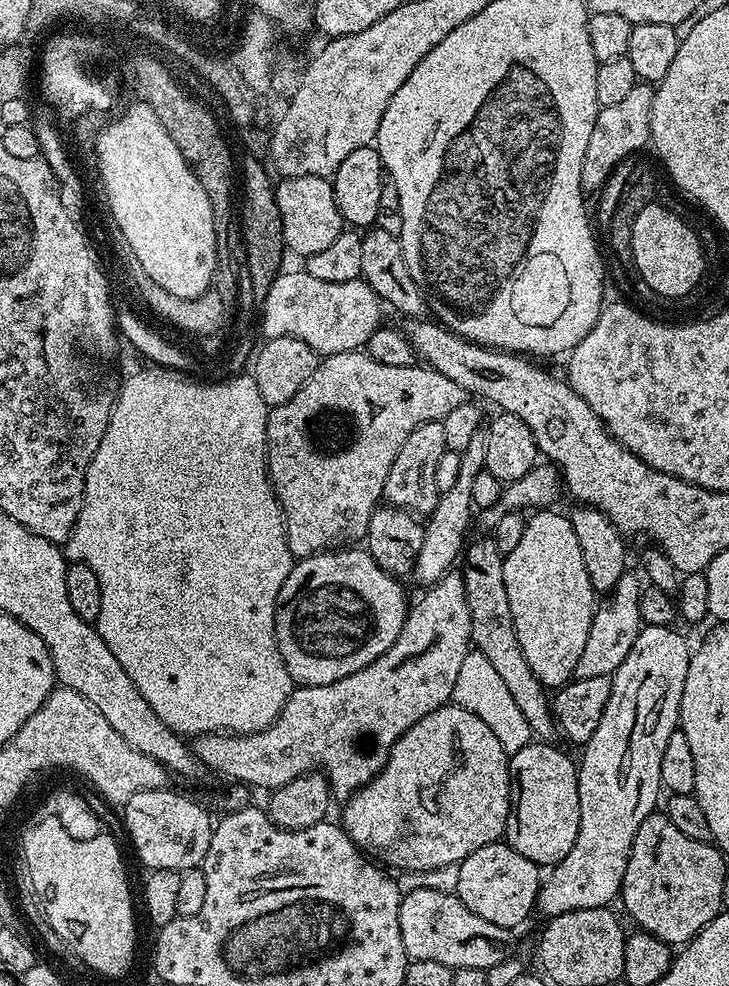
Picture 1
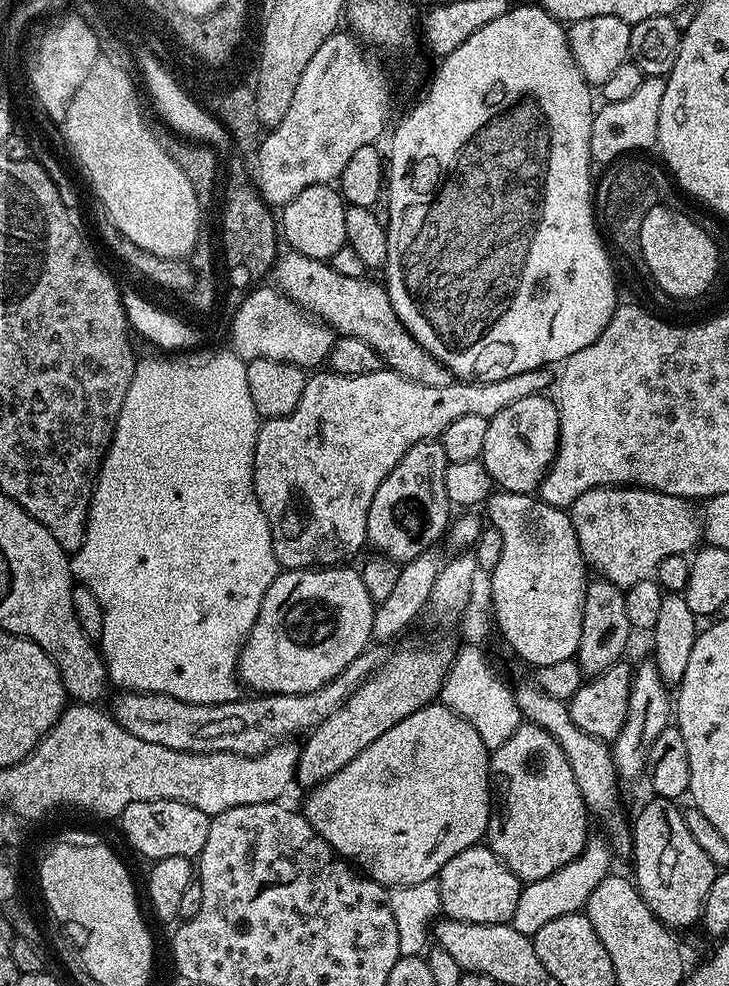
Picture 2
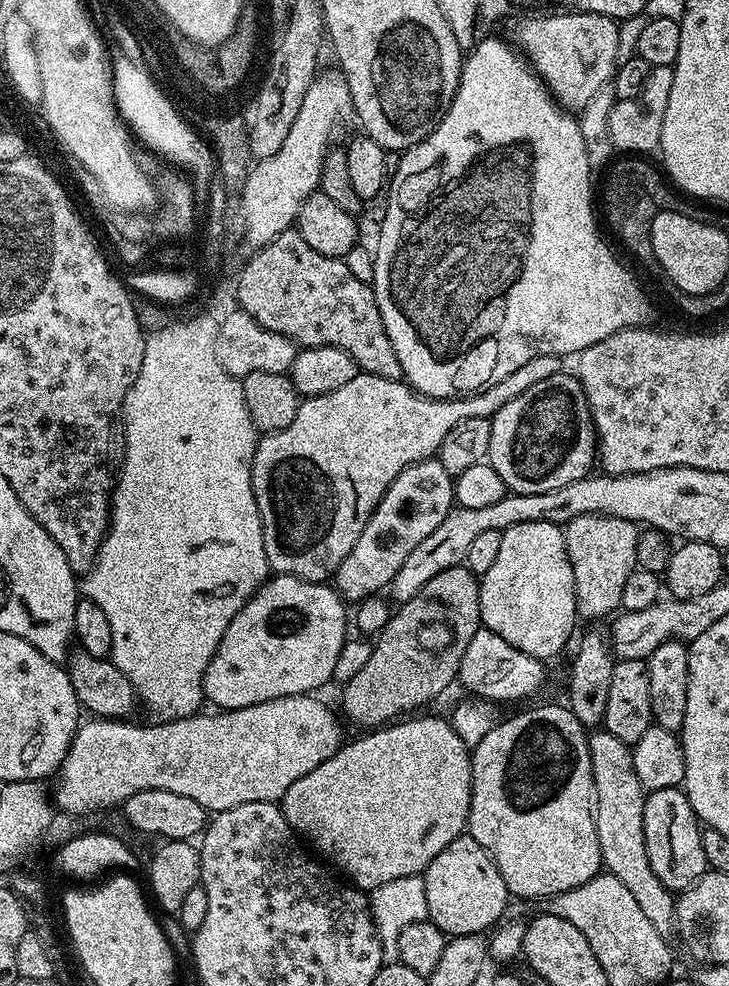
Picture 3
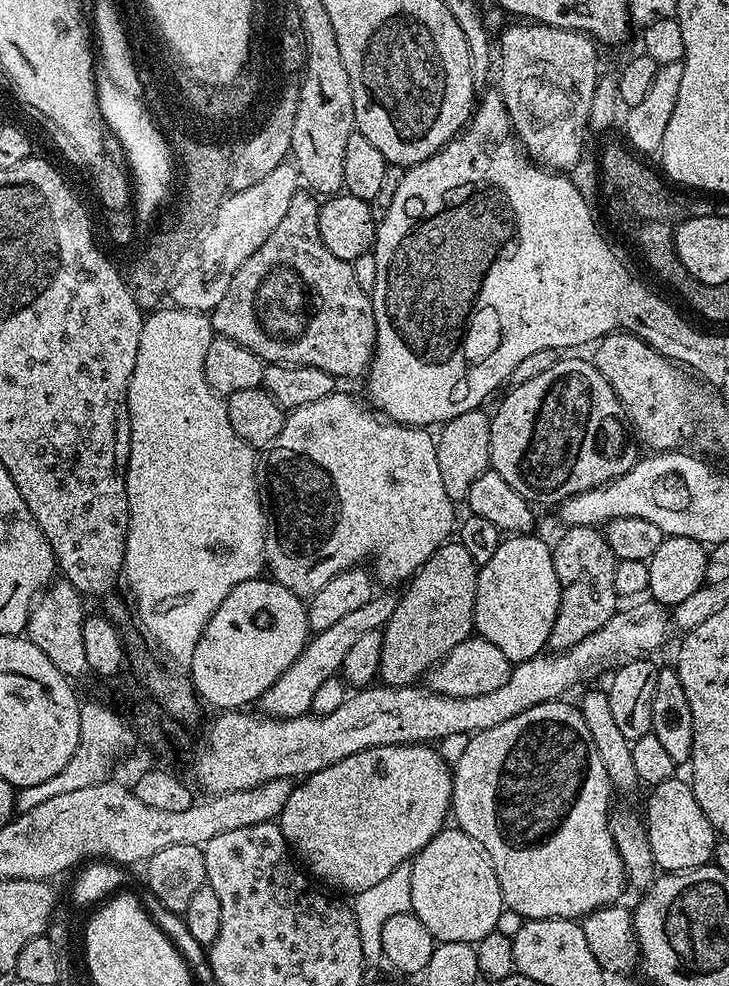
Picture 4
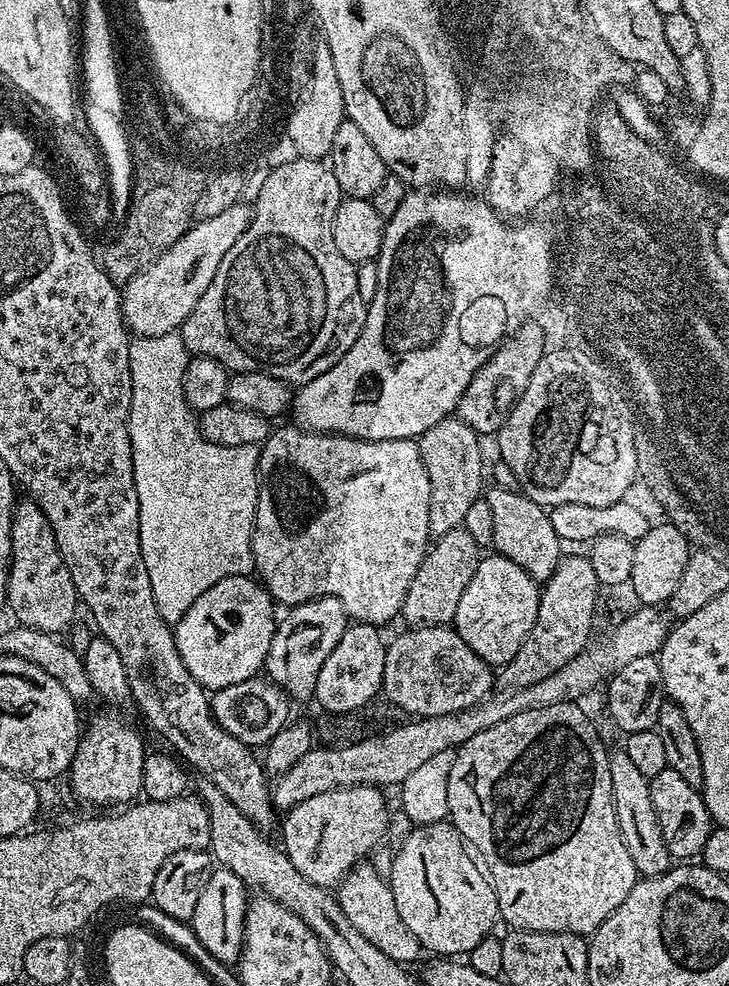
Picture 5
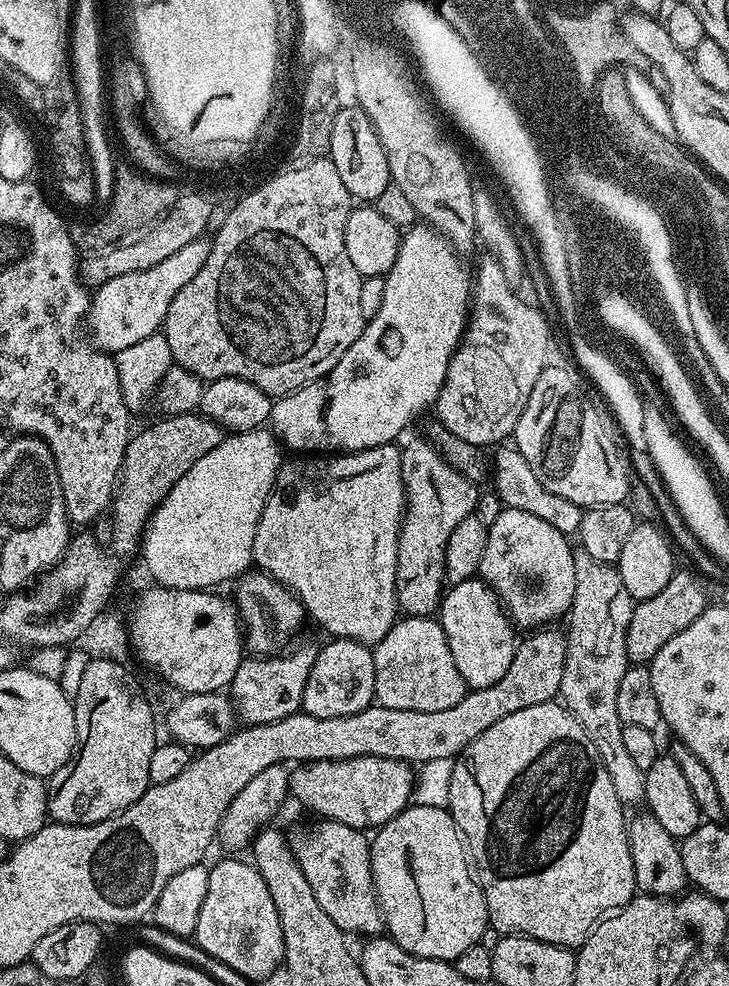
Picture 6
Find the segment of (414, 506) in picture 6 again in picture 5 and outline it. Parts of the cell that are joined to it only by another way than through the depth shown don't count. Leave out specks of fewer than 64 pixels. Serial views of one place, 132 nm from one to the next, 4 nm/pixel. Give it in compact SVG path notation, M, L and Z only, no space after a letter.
M449 418L430 426L418 438L422 462L430 478L430 526L433 537L461 527L466 518L466 510L475 500L481 499L480 483L486 480L486 464L480 453L481 437L466 422L459 418Z

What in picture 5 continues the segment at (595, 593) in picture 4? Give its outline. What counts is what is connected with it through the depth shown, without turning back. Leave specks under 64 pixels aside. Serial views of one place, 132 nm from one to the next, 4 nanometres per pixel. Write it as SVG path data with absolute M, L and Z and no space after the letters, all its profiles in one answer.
M561 555L550 578L543 581L538 618L534 618L534 626L530 634L526 634L526 642L518 646L518 654L514 654L509 664L503 665L502 672L508 688L534 686L534 682L550 678L554 670L562 670L562 666L566 666L570 658L578 658L593 635L592 623L596 620L596 603L600 600L600 592L602 593L602 585L598 582L598 574L594 574L594 566L590 566L587 555Z

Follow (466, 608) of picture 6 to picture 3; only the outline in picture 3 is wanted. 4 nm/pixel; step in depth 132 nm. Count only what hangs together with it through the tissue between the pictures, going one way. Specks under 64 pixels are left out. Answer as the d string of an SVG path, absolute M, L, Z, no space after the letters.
M526 522L505 528L502 533L502 547L494 566L486 570L482 578L480 593L480 622L498 638L506 638L510 646L530 654L534 658L548 662L568 644L572 631L576 628L576 591L574 590L574 570L566 554L566 538L561 525L550 522Z

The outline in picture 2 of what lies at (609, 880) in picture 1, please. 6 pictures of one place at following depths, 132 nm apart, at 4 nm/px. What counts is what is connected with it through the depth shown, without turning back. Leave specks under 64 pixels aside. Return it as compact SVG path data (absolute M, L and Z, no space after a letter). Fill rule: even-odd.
M655 663L636 664L632 674L632 689L630 690L630 710L626 714L626 726L622 726L622 734L618 734L618 738L611 745L612 757L616 763L616 770L620 773L621 781L628 782L636 775L645 771L648 762L648 751L654 742L654 738L658 738L658 734L662 734L664 728L669 727L670 721L674 716L674 700L670 695L669 685L658 674ZM589 839L585 844L582 854L566 866L554 870L554 874L546 874L546 878L527 881L520 889L518 906L514 909L510 925L514 930L528 937L536 935L546 922L551 922L553 918L562 918L562 914L581 911L585 907L590 894L593 894L595 887L610 875L613 871L612 860L614 853L603 839Z

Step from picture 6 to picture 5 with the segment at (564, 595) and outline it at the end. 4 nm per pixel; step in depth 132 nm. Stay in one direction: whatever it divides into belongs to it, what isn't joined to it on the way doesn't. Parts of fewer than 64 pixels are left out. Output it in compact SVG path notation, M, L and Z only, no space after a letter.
M495 486L489 489L486 498L494 513L494 538L491 547L499 555L510 558L510 562L522 566L522 570L529 572L537 582L548 580L562 555L562 542L554 534L554 526L550 526L549 509L519 490Z

